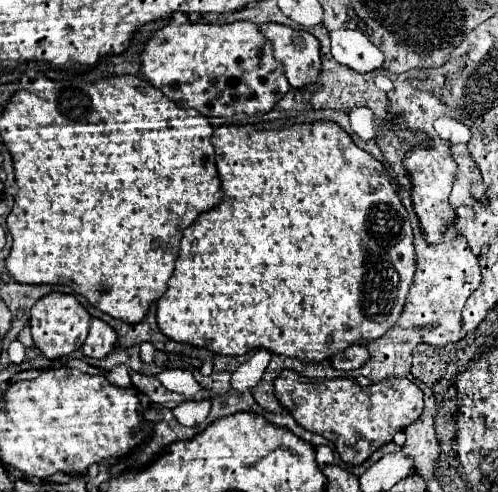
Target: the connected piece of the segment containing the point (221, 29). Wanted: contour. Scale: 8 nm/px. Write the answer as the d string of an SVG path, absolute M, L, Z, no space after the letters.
M166 22L162 28L152 32L144 50L140 52L140 72L156 88L160 88L170 100L194 108L202 116L224 116L238 118L242 114L260 114L276 106L276 102L290 90L284 76L282 64L274 60L270 42L260 34L258 26L252 22L234 24L174 24Z

